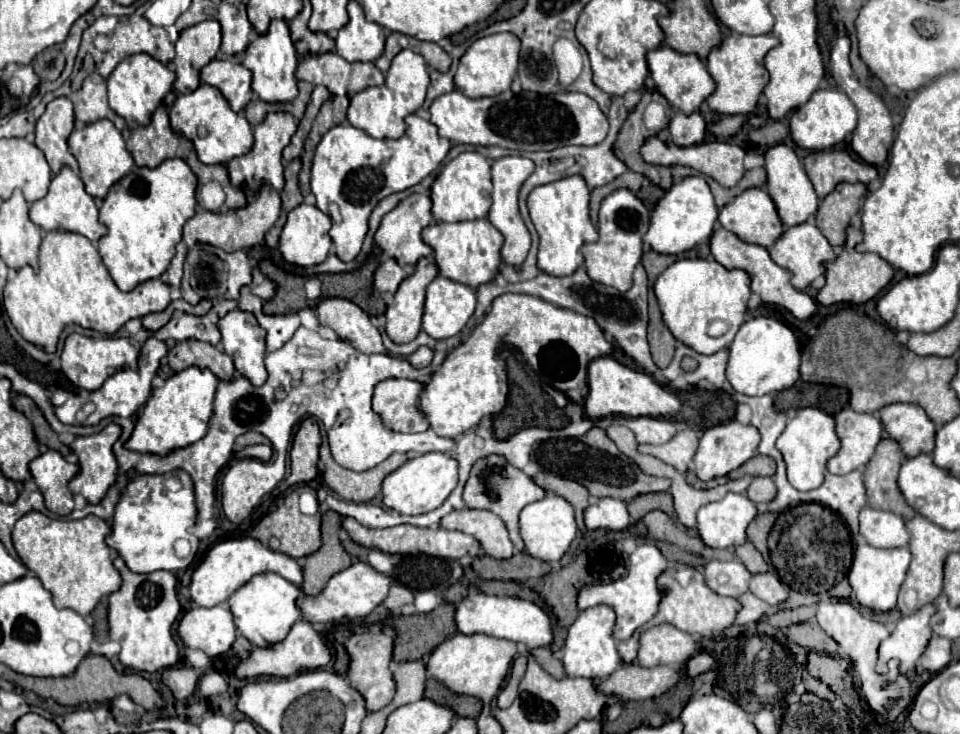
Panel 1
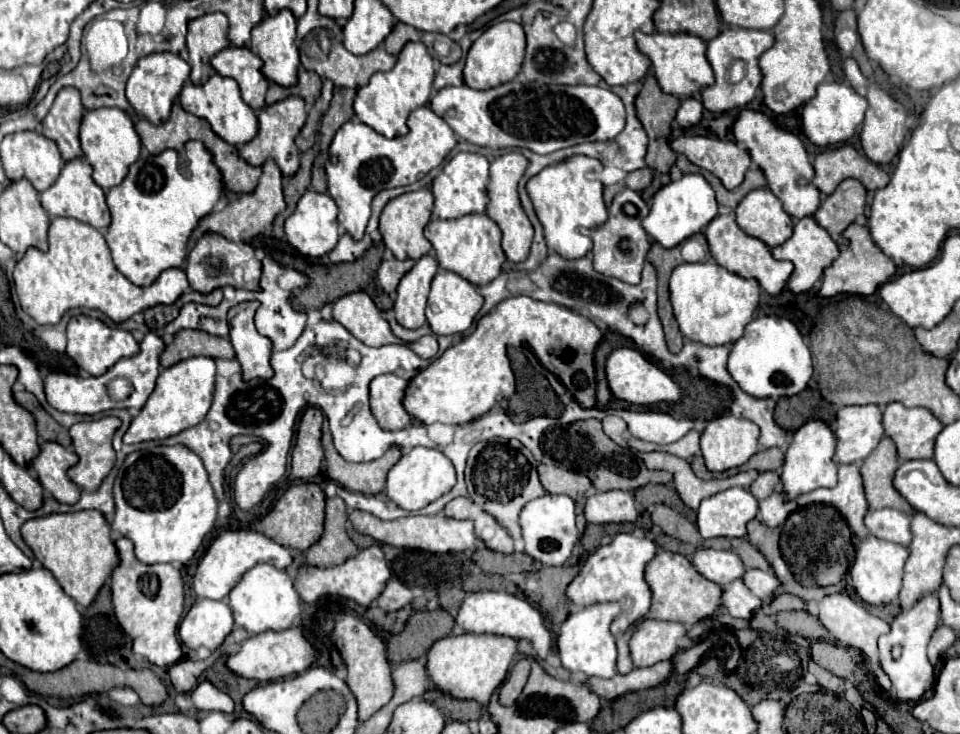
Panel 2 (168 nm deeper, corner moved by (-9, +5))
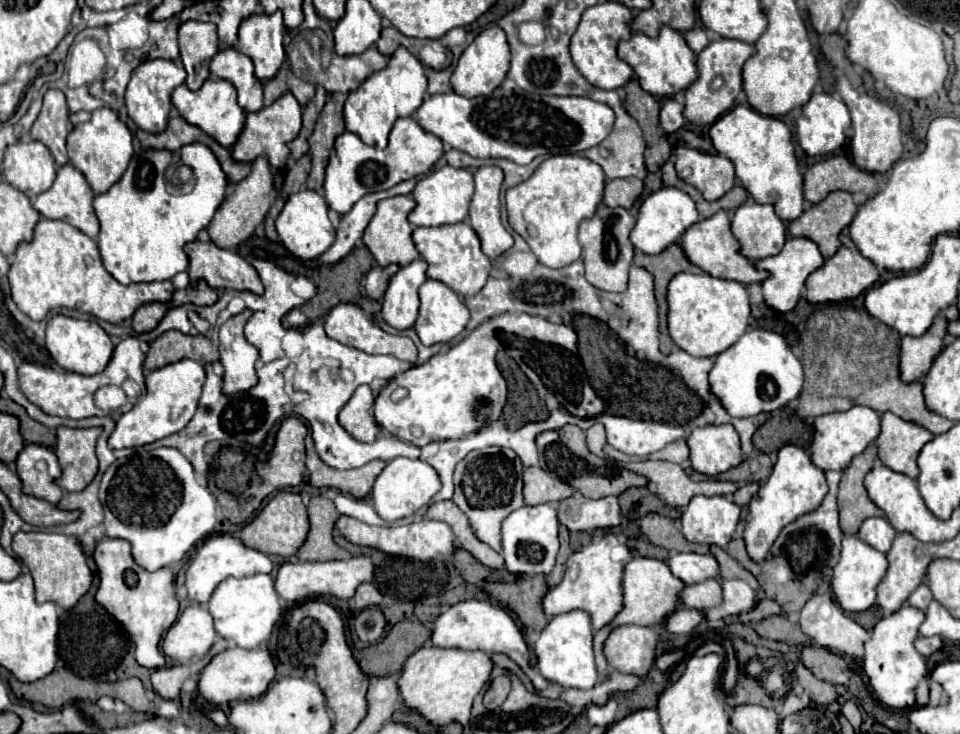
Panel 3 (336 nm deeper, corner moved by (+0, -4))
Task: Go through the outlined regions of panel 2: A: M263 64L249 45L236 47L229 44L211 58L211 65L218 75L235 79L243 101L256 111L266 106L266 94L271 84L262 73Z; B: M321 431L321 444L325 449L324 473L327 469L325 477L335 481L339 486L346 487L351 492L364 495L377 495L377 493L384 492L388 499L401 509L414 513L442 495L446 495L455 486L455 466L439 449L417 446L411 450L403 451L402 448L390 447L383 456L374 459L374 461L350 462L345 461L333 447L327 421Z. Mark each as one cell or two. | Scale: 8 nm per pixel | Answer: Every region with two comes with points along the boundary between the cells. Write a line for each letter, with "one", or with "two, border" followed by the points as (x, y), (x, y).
A: one
B: two, border (403, 451), (386, 474), (384, 491)

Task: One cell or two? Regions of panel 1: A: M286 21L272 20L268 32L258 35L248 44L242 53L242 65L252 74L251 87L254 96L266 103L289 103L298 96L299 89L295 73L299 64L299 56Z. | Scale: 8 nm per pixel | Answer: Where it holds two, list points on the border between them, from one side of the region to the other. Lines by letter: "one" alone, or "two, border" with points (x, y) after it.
A: one

